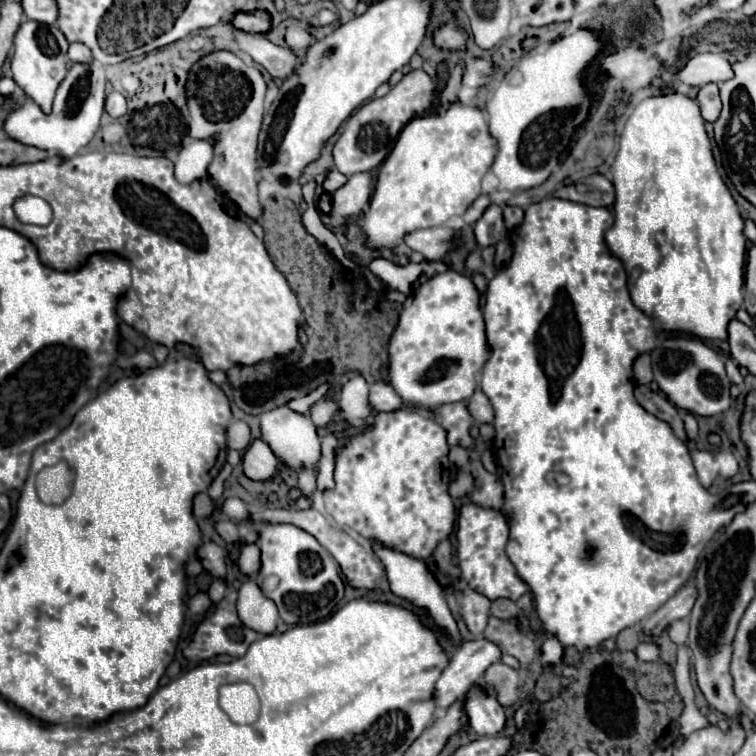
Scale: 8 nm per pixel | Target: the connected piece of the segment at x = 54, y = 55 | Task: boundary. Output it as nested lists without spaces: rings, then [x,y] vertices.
[[[25,22],[15,34],[15,52],[11,58],[11,76],[15,84],[31,98],[43,112],[49,112],[53,106],[55,92],[67,76],[67,48],[69,42],[57,26],[45,26],[37,22]]]

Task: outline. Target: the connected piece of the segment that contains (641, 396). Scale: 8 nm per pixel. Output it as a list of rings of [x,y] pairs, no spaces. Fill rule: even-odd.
[[[639,384],[639,386],[635,386],[635,398],[637,398],[637,402],[639,402],[649,414],[653,414],[653,416],[665,420],[665,422],[673,428],[673,432],[675,432],[683,442],[687,442],[687,434],[685,434],[685,428],[683,428],[683,420],[681,420],[677,408],[675,408],[665,396],[653,392],[649,386]]]

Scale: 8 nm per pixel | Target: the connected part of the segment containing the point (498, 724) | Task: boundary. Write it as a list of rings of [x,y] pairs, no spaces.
[[[473,684],[463,696],[465,714],[471,728],[479,736],[497,736],[505,726],[505,710],[489,692],[481,692],[481,684]]]

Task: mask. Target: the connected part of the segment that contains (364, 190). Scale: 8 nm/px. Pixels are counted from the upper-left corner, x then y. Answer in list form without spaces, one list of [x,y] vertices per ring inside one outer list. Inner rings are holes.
[[[369,172],[349,176],[349,180],[333,194],[333,212],[341,216],[359,216],[371,198],[371,180]]]

